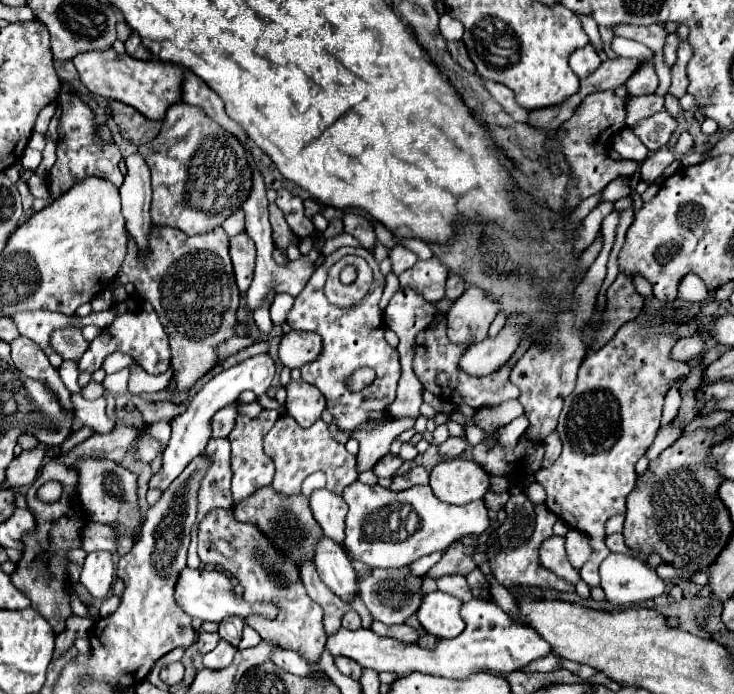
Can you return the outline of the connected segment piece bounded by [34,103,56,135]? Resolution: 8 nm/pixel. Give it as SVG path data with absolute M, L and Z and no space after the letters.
M54 103L46 105L46 107L40 111L38 119L36 119L36 127L34 127L34 131L38 131L38 133L42 133L42 135L44 135L44 133L48 131L48 123L50 123L50 119L52 119L54 111L56 111L56 105L54 105Z

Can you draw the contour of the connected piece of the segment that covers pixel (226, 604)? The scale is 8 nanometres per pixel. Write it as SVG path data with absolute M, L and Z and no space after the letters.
M186 567L180 573L180 579L176 583L176 601L190 617L198 617L202 621L216 621L216 623L220 623L226 617L234 617L234 615L242 617L244 621L250 615L262 615L266 619L276 619L276 615L278 615L278 607L274 603L248 603L248 601L244 601L244 597L234 593L230 579L214 569L210 571L210 569L188 569Z

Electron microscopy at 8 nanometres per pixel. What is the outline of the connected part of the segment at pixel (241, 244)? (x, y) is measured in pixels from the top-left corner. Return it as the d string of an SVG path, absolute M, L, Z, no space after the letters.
M240 233L230 239L230 257L234 263L234 275L238 289L244 293L250 287L252 273L254 273L254 261L256 261L256 247L252 239L248 239L246 233Z

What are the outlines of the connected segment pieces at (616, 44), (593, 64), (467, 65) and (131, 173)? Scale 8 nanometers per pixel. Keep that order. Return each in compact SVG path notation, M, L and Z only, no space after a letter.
M614 37L612 47L614 47L614 51L616 51L620 57L634 57L634 59L638 59L638 61L654 59L654 51L652 51L652 49L648 49L648 47L642 45L642 43L628 41L628 39L624 39L624 37Z
M588 43L584 49L574 51L572 57L570 57L570 69L572 69L580 79L592 75L592 73L598 69L600 63L602 63L602 61L600 61L596 49L594 49L590 43Z
M448 43L448 53L452 55L452 59L454 59L464 71L468 71L468 73L474 73L474 71L476 71L476 69L474 69L474 63L470 61L470 57L468 57L468 53L466 53L464 43Z
M130 155L124 159L128 167L128 175L124 177L124 185L120 187L122 197L122 215L126 219L126 229L140 245L140 251L146 253L146 243L150 235L150 171L142 157Z

